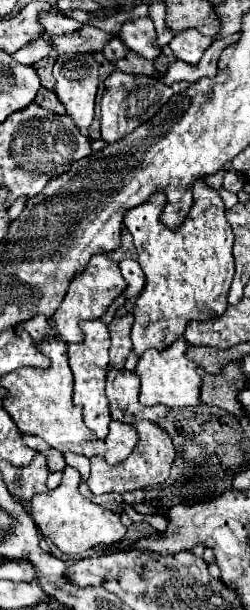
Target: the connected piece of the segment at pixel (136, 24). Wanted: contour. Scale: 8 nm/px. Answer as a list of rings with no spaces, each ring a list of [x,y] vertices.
[[[147,16],[125,22],[119,30],[119,38],[129,50],[135,50],[147,60],[155,60],[159,56],[159,48],[155,46],[155,28]]]

